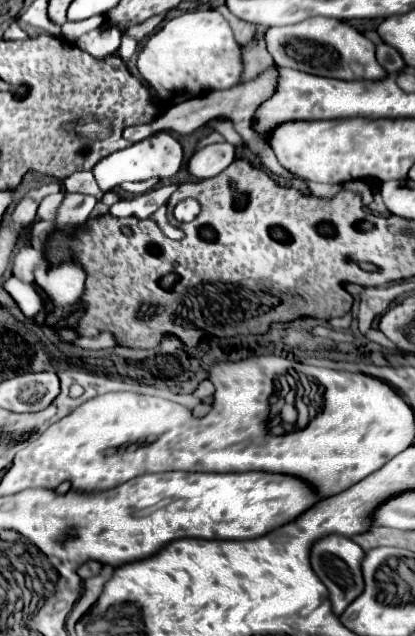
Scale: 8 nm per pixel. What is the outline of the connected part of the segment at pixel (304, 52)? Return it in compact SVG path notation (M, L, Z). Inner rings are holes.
M309 17L295 25L271 27L267 31L267 47L273 61L281 67L299 69L311 75L333 77L343 81L381 81L387 71L375 59L375 45L363 37L355 27L329 17Z

